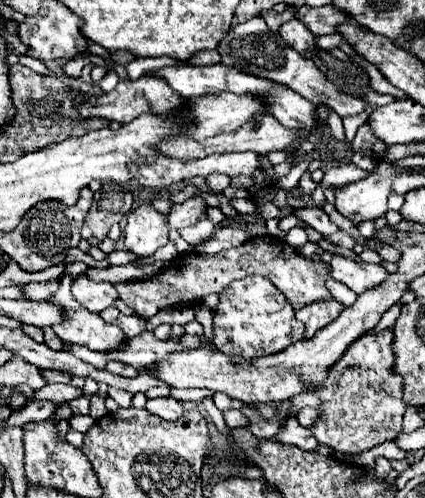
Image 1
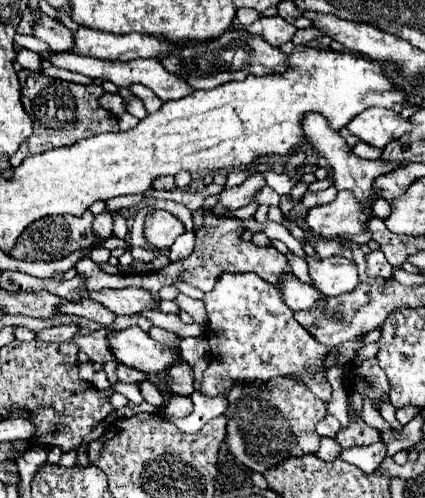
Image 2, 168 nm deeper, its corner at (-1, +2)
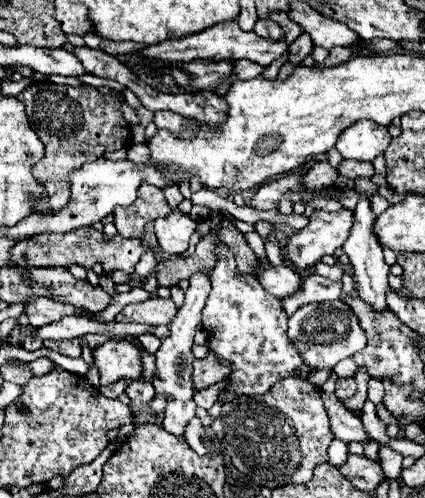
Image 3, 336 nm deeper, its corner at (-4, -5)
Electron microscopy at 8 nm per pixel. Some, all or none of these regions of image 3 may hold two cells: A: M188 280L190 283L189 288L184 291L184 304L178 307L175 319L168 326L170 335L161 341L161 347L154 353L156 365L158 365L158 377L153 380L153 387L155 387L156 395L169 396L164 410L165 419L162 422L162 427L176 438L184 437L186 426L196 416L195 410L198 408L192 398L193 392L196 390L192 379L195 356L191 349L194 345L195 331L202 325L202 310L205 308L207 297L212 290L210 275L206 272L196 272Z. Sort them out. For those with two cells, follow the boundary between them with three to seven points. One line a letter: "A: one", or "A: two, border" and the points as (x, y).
A: one

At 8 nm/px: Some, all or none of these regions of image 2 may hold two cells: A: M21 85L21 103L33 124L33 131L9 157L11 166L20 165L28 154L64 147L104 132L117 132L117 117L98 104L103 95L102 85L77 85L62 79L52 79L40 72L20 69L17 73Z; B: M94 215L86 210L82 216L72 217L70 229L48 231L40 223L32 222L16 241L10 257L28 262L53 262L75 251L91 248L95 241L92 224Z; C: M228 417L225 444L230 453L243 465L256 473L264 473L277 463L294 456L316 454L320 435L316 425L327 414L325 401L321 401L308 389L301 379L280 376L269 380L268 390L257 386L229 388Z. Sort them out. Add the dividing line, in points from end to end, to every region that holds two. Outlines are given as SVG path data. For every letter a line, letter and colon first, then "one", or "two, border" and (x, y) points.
A: one
B: one
C: one

